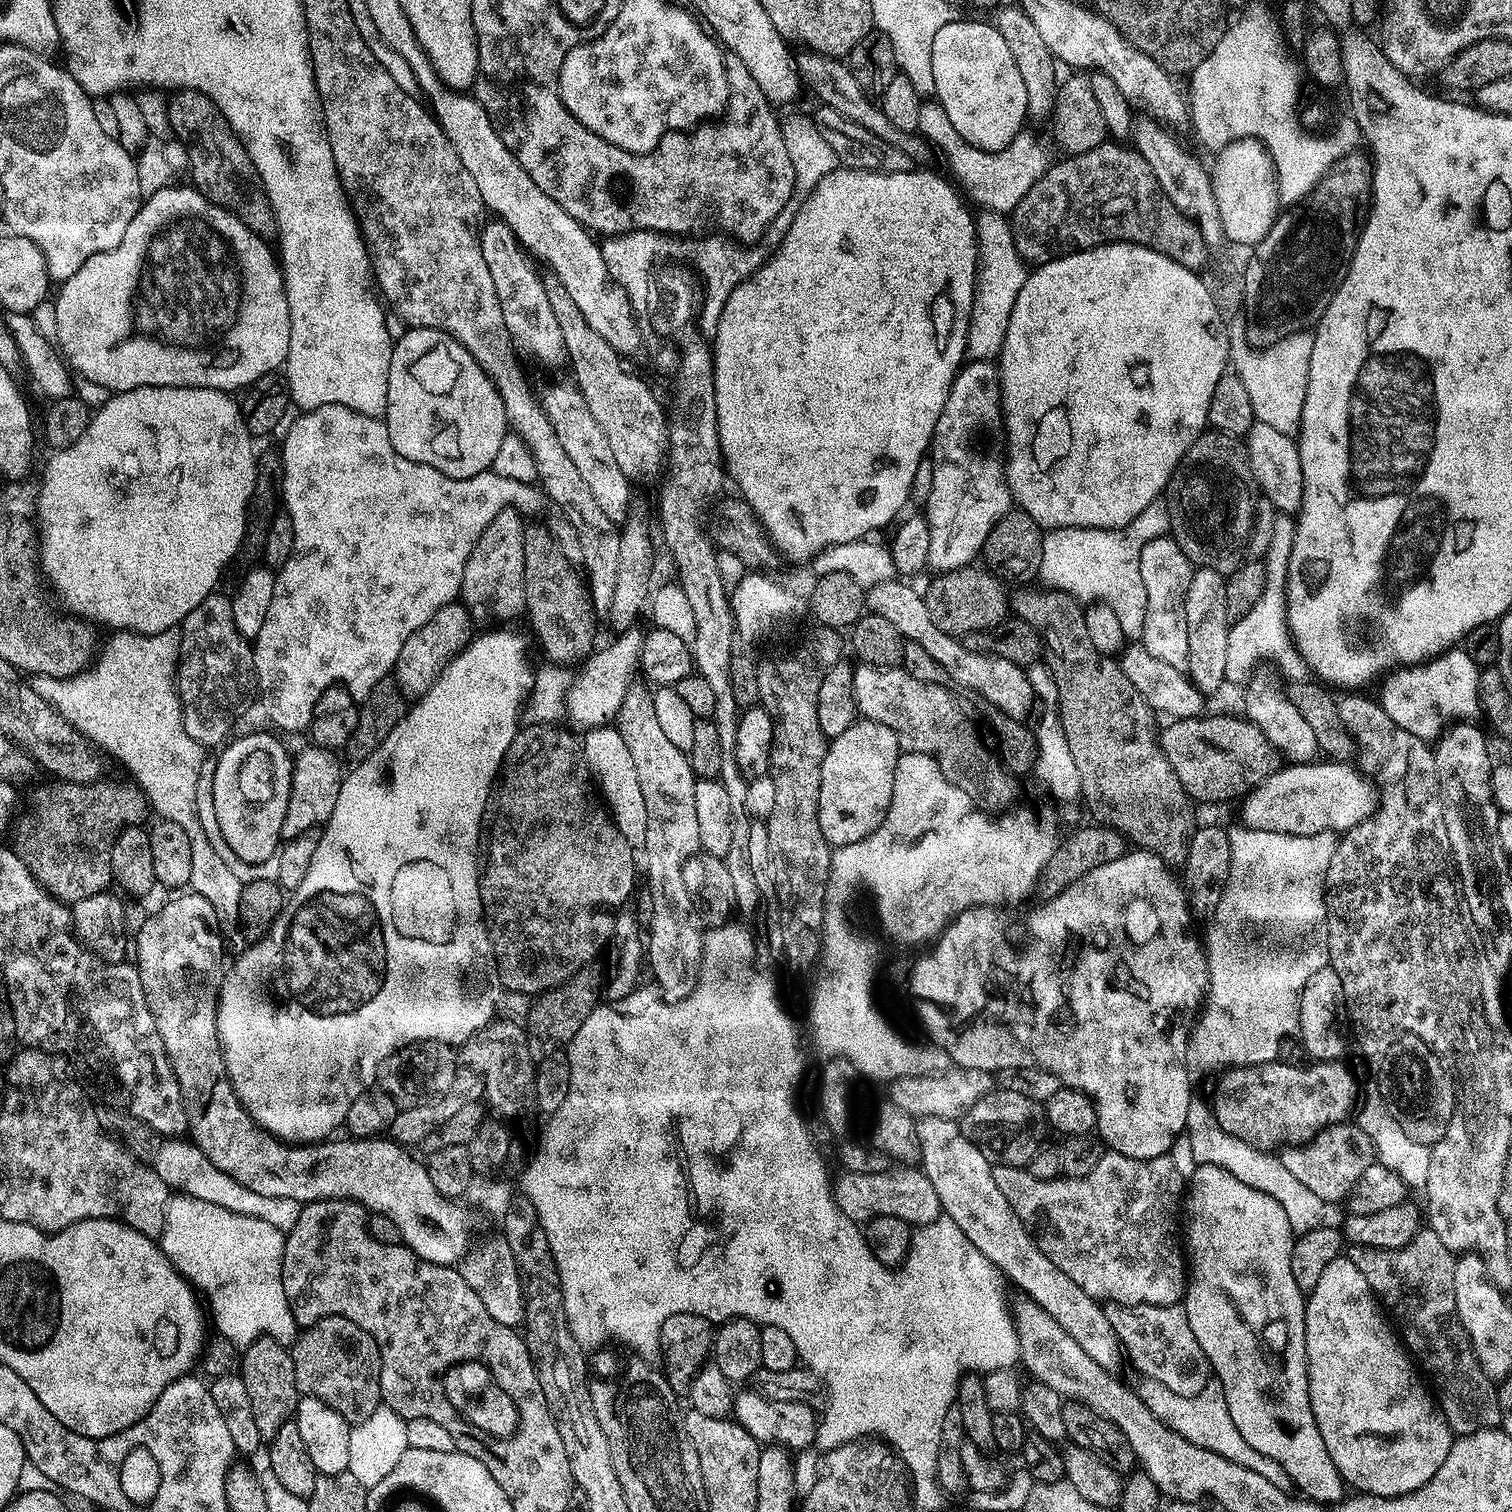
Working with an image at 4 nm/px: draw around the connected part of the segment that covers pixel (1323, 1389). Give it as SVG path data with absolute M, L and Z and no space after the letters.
M1347 1255L1335 1256L1330 1262L1330 1266L1326 1266L1326 1270L1322 1270L1322 1278L1318 1278L1318 1286L1314 1286L1312 1291L1307 1293L1304 1305L1304 1325L1306 1326L1308 1389L1310 1390L1310 1406L1314 1410L1314 1422L1318 1422L1322 1442L1326 1442L1326 1450L1330 1450L1330 1458L1334 1458L1334 1466L1340 1477L1343 1478L1345 1485L1352 1487L1353 1484L1356 1487L1353 1489L1357 1493L1369 1496L1405 1496L1426 1486L1426 1482L1430 1482L1430 1478L1434 1478L1434 1474L1438 1474L1438 1466L1442 1466L1442 1462L1446 1462L1446 1454L1450 1454L1450 1446L1454 1439L1452 1427L1441 1414L1433 1393L1422 1383L1411 1355L1406 1351L1401 1337L1394 1331L1393 1325L1386 1319L1382 1305L1377 1300L1370 1282L1366 1282L1362 1270L1358 1270L1358 1266L1354 1266L1354 1262L1350 1262Z

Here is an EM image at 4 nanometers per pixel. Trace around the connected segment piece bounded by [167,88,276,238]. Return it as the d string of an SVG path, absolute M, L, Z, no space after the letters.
M178 88L167 97L169 126L171 135L180 139L188 147L188 168L192 171L191 183L210 202L230 210L242 223L250 226L260 236L271 237L276 232L276 219L270 198L264 189L258 170L254 170L254 162L250 162L250 154L243 142L237 138L235 130L226 122L222 110L206 94L196 88Z

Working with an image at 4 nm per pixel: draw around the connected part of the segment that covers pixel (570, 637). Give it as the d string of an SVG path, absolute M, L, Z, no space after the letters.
M529 523L524 530L524 585L526 586L526 616L532 619L532 628L544 647L544 652L549 661L559 662L561 665L569 665L570 660L583 661L593 651L592 645L592 620L593 613L586 601L586 588L579 571L558 550L558 542L552 537L552 531L547 523Z

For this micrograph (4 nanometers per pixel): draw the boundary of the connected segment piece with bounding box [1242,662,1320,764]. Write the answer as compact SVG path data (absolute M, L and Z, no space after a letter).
M1261 663L1252 675L1247 677L1245 684L1248 685L1244 688L1243 715L1252 720L1254 726L1258 726L1258 730L1262 730L1266 738L1270 738L1270 742L1289 761L1297 764L1313 763L1320 752L1318 738L1314 738L1314 729L1306 723L1306 718L1302 718L1298 706L1294 706L1286 681L1279 669L1271 663Z

